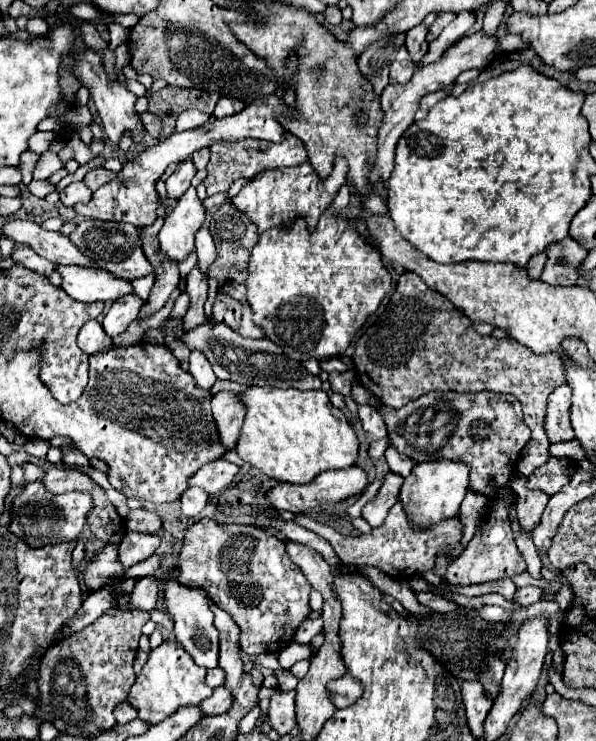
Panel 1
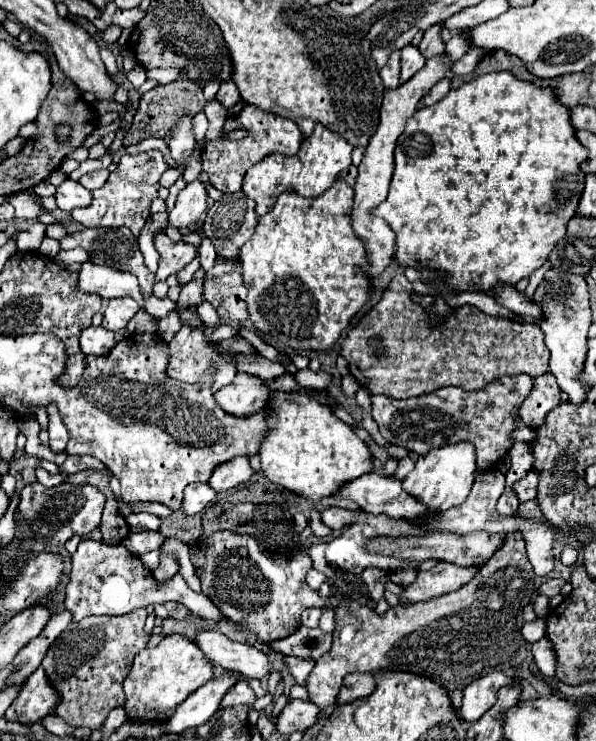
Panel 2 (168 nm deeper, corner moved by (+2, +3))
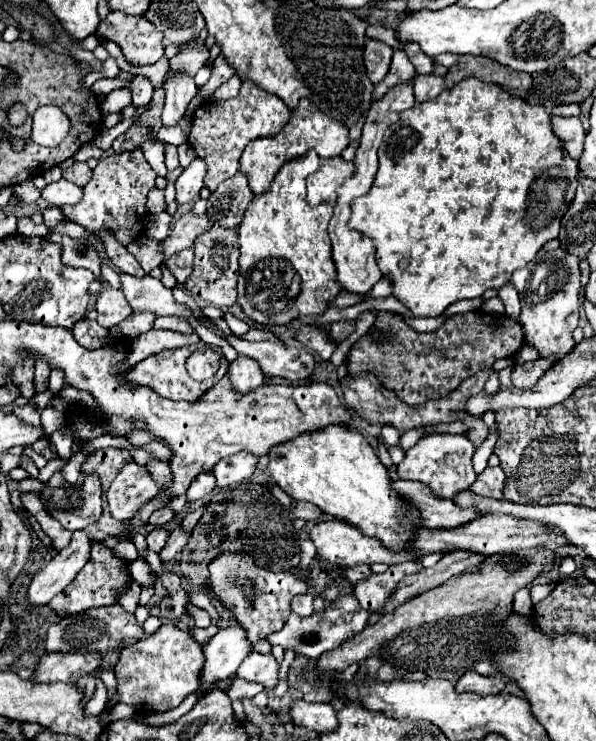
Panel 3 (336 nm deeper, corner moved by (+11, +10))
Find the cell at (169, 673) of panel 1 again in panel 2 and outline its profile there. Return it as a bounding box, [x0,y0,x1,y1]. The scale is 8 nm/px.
[123,635,213,723]

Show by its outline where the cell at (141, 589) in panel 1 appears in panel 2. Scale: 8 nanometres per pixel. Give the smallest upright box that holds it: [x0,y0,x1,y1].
[153,553,179,581]

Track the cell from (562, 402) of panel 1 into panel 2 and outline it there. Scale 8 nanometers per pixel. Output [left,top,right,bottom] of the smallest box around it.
[519,373,561,427]

